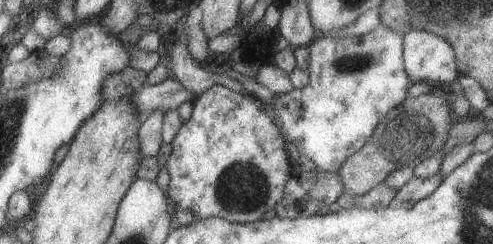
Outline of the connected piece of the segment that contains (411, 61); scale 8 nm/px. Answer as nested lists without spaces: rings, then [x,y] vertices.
[[[412,30],[402,35],[403,70],[411,84],[437,85],[443,89],[456,80],[455,55],[443,37]]]

